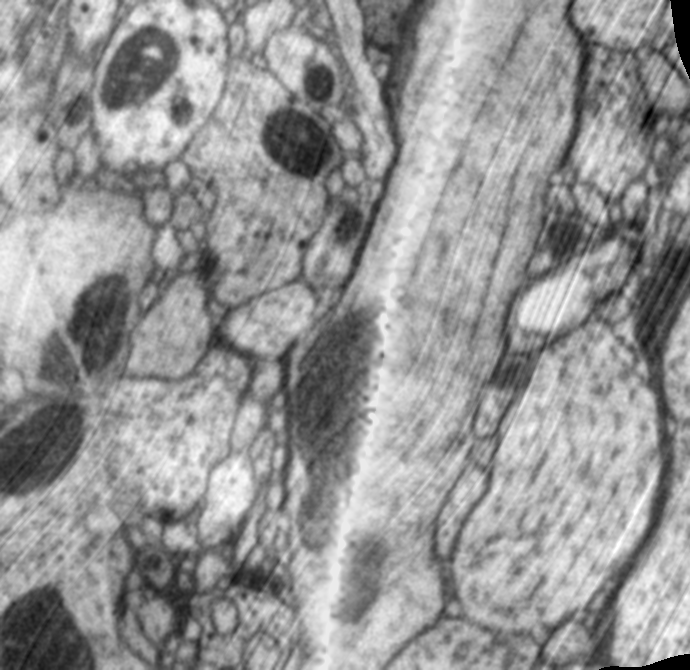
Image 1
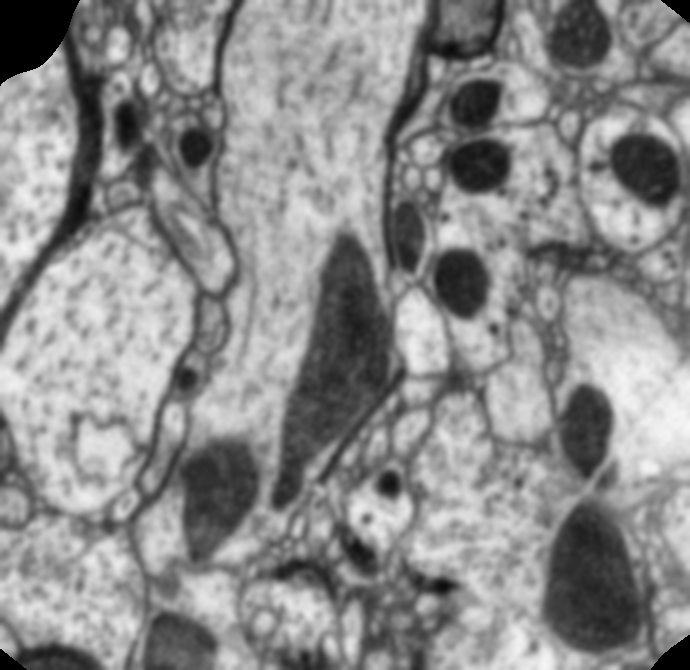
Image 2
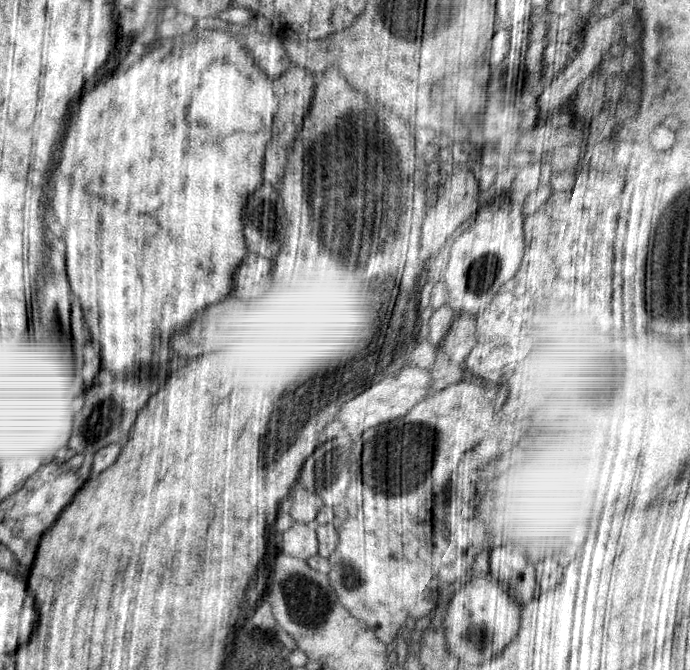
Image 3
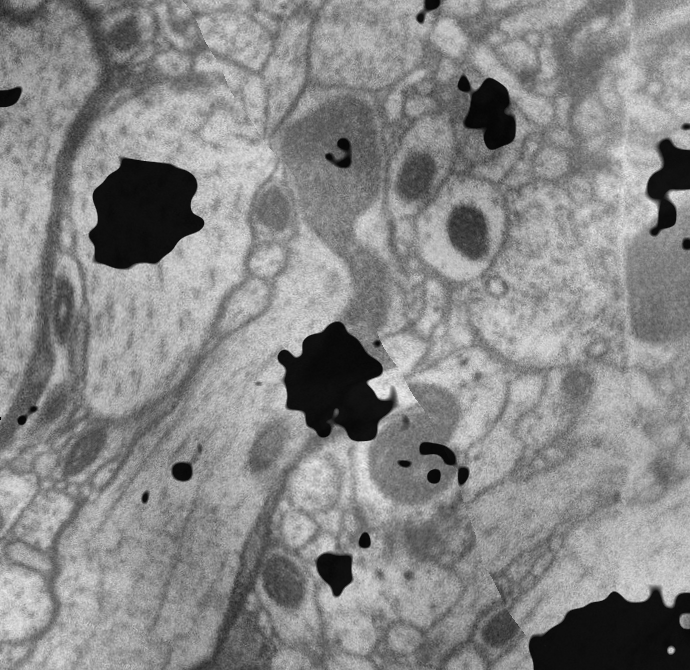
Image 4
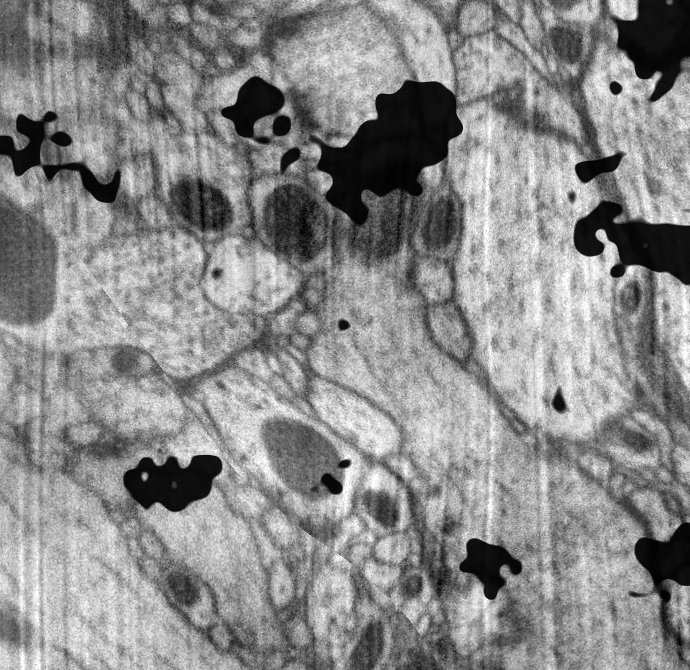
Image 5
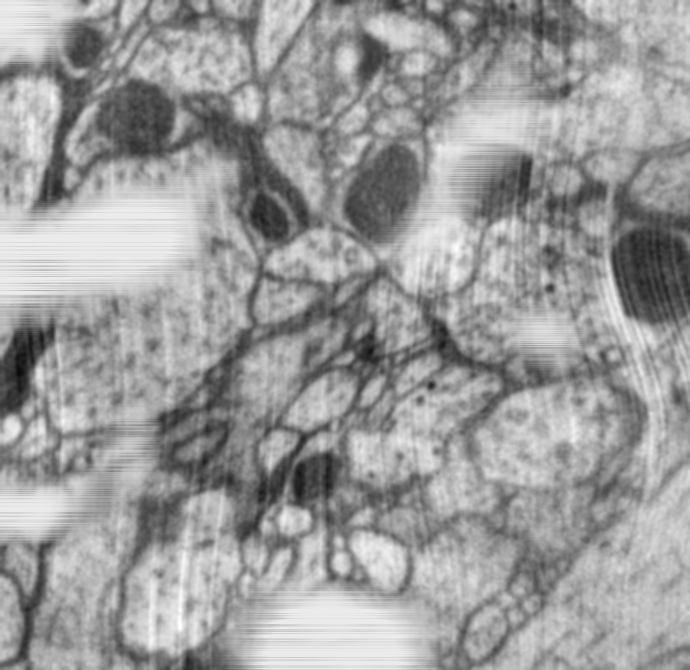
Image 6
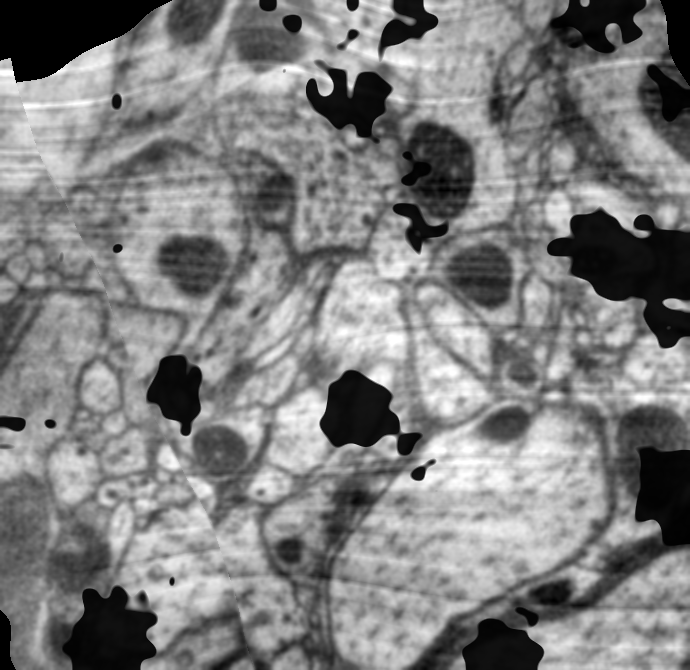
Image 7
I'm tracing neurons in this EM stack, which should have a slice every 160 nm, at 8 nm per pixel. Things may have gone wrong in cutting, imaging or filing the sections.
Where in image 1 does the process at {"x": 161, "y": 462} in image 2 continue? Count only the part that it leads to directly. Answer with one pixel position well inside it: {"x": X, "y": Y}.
{"x": 469, "y": 487}

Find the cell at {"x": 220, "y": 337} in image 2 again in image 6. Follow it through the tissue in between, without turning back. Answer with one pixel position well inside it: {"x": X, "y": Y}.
{"x": 319, "y": 255}

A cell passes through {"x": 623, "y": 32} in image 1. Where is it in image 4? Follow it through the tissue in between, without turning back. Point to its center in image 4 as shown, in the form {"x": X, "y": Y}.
{"x": 12, "y": 602}

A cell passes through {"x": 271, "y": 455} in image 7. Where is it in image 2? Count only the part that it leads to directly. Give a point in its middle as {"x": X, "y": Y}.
{"x": 421, "y": 333}

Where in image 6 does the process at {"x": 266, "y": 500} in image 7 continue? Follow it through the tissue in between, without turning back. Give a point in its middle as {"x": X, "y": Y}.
{"x": 280, "y": 444}

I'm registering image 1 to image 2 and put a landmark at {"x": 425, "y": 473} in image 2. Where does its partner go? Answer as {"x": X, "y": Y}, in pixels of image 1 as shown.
{"x": 219, "y": 427}

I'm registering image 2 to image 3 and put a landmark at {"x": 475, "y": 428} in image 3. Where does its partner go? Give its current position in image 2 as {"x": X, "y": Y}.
{"x": 501, "y": 347}

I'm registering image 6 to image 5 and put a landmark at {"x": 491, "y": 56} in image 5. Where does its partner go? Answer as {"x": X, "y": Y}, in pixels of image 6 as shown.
{"x": 200, "y": 41}

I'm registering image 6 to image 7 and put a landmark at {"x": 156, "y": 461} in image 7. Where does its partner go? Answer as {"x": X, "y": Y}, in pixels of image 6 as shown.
{"x": 288, "y": 536}

